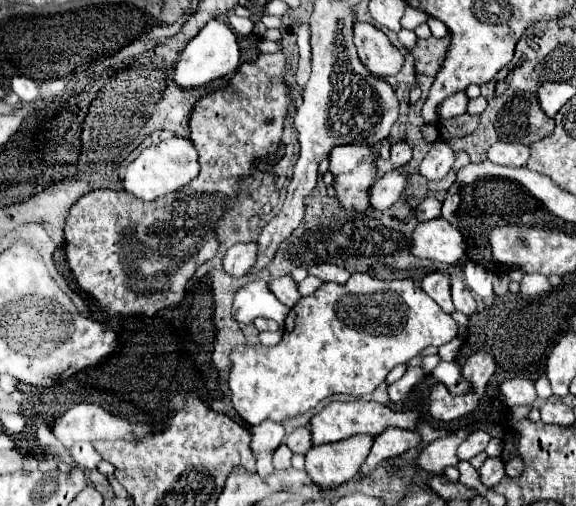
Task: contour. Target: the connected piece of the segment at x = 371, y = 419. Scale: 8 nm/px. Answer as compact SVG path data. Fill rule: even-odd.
M356 400L356 402L330 402L322 412L318 412L310 420L312 442L320 446L320 444L328 444L328 442L336 442L336 440L350 438L354 434L372 434L372 436L378 436L388 426L400 426L400 428L414 430L418 418L419 409L417 407L396 412L396 410L388 408L386 404L372 402L372 400L370 402L366 402L366 400Z

